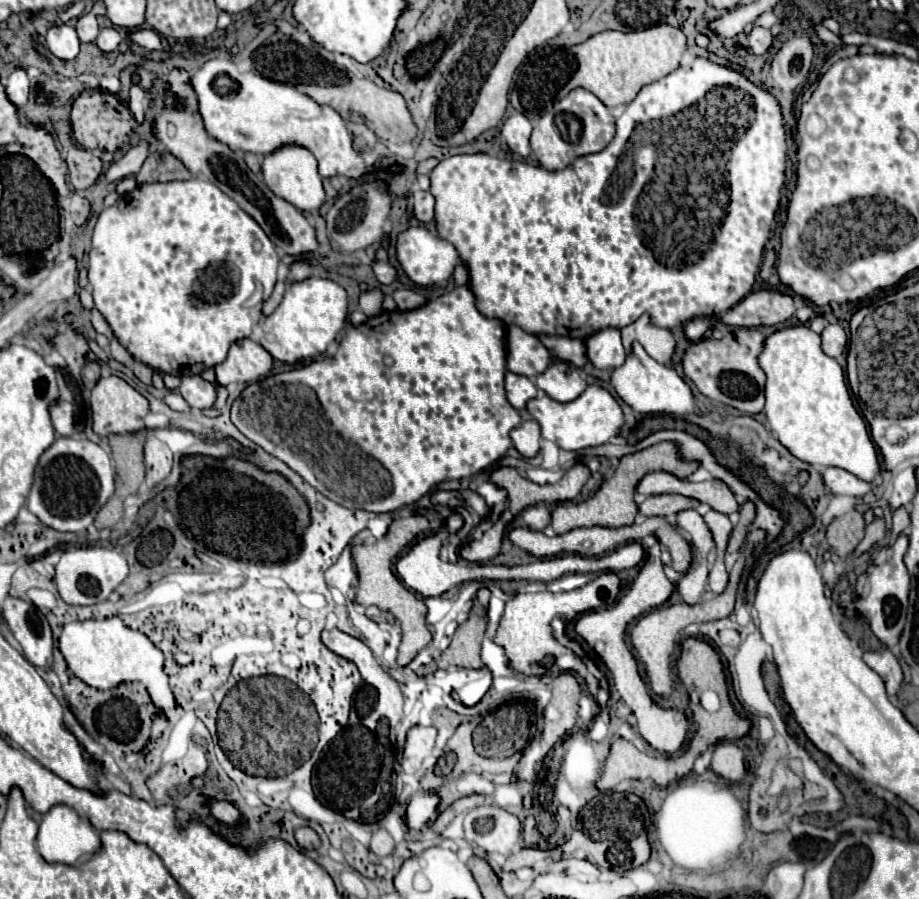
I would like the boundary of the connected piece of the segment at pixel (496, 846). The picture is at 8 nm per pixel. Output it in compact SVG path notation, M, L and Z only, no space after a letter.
M480 806L464 818L466 840L476 842L486 852L508 854L520 838L520 820L498 806Z

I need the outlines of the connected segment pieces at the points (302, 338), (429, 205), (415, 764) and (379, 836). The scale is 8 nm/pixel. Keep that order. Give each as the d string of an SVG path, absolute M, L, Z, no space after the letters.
M308 278L286 288L280 306L262 320L260 346L274 358L286 364L296 364L306 358L322 354L336 334L346 326L348 300L346 290L326 278Z
M414 190L412 200L414 200L414 216L420 222L426 222L426 224L432 222L434 220L434 196L424 190Z
M414 726L408 736L406 736L406 744L402 750L402 770L412 774L420 768L420 764L424 762L426 756L430 756L432 748L434 748L434 738L436 738L436 728L428 726Z
M380 828L380 830L374 832L374 836L372 836L370 850L372 850L378 858L386 858L386 856L390 856L390 854L394 852L394 840L392 840L392 836L390 836L386 830Z

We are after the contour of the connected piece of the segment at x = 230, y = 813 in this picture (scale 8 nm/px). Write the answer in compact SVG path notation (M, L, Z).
M214 802L212 816L222 820L222 822L234 822L234 818L238 818L238 810L228 802Z

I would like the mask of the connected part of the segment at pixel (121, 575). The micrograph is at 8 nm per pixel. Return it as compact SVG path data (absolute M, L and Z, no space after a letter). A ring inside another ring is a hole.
M98 546L66 550L60 562L56 564L56 584L60 598L66 604L76 604L76 606L92 606L104 602L126 576L128 576L126 558L114 550L106 550Z

